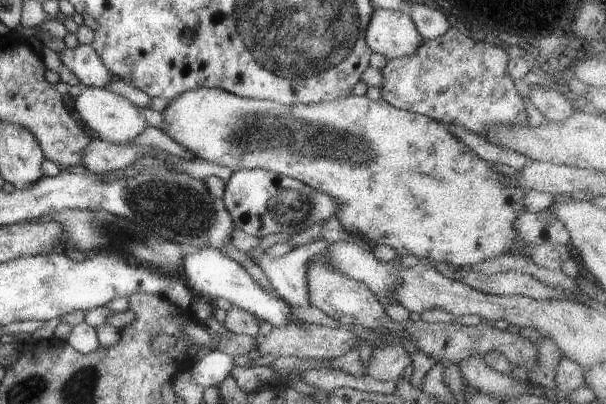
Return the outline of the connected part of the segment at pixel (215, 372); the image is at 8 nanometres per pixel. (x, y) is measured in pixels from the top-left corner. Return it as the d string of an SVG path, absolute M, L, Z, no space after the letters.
M208 350L204 352L197 362L188 367L190 378L199 386L207 388L208 386L217 387L230 375L233 365L233 357L217 350Z

